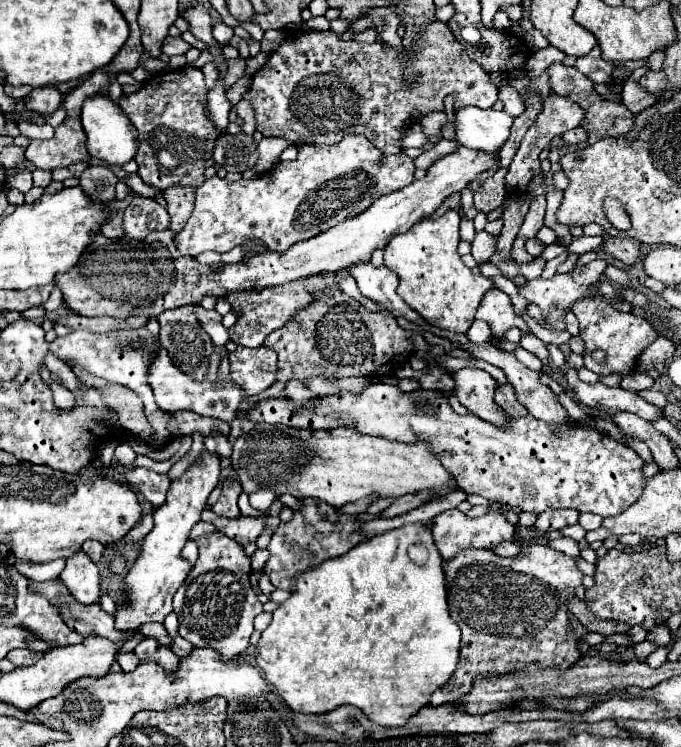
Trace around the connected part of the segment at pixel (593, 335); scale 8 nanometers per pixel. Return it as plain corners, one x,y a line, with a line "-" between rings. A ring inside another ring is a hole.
599,294
577,300
571,306
571,310
573,310
573,314
579,320
579,326
581,326
579,336
585,342
585,354
583,354
585,368
591,370
591,372
595,372
595,374
631,372
635,368
635,362
637,362
637,356
641,354
641,350
647,348
657,338
657,332
651,328
651,324
645,318
613,310
613,306
609,304
609,300
603,298
603,296
599,296
-
597,348
603,348
607,352
607,364
597,364
591,358
591,352
597,350

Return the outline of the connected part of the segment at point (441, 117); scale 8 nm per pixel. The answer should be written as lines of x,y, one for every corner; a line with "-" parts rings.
433,112
421,120
423,131
428,136
441,135
441,128
447,123
445,112

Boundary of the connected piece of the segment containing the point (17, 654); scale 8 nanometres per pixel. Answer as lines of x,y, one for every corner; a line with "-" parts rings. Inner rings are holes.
11,650
11,652
7,654
7,658
9,658
15,666
31,666
31,664
35,664
41,656
43,656
43,652
31,652
31,650

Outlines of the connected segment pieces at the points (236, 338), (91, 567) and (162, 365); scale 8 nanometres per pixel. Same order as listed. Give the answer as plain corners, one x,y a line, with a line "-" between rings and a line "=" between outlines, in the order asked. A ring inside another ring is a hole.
299,278
283,286
265,288
263,292
237,292
233,296
225,296
229,304
241,312
235,326
229,328
231,342
239,346
247,346
247,348
259,348
269,332
281,328
295,312
305,308
309,302
313,302
313,296
305,290
305,286
307,286
307,278
=
77,552
67,558
67,566
63,568
59,580
81,604
95,604
99,600
99,570
85,552
=
159,348
157,354
155,354
155,360
151,360
151,366
149,366
149,372
147,372
147,382
153,388
155,402
161,410
165,410
165,412
193,410
201,416
211,416
211,418
219,418
219,420
225,420
225,422
235,420
239,402
245,398
243,390
235,388
235,384
231,384
231,382
197,384
195,380
191,380
191,376
179,372
179,368
173,366
173,362
169,360
169,356
163,348

